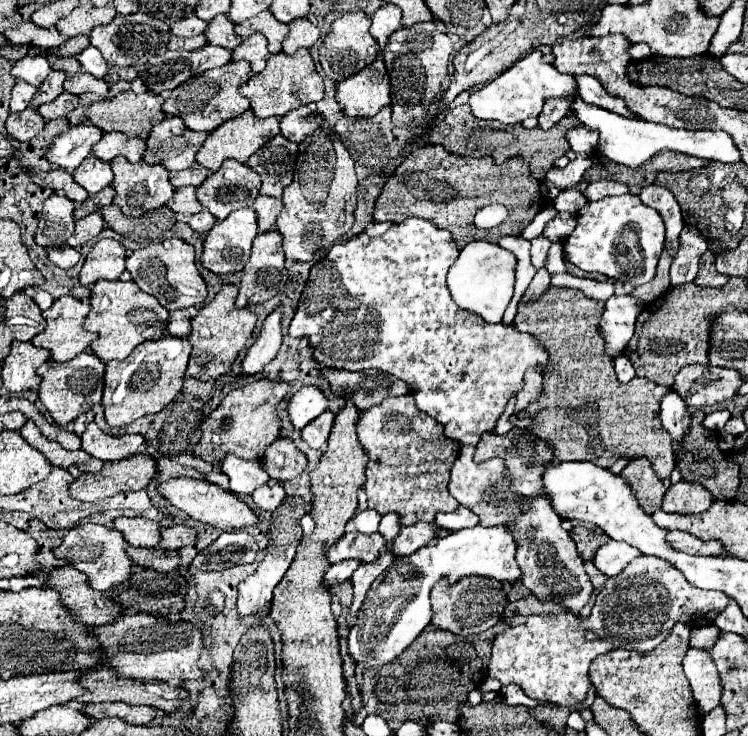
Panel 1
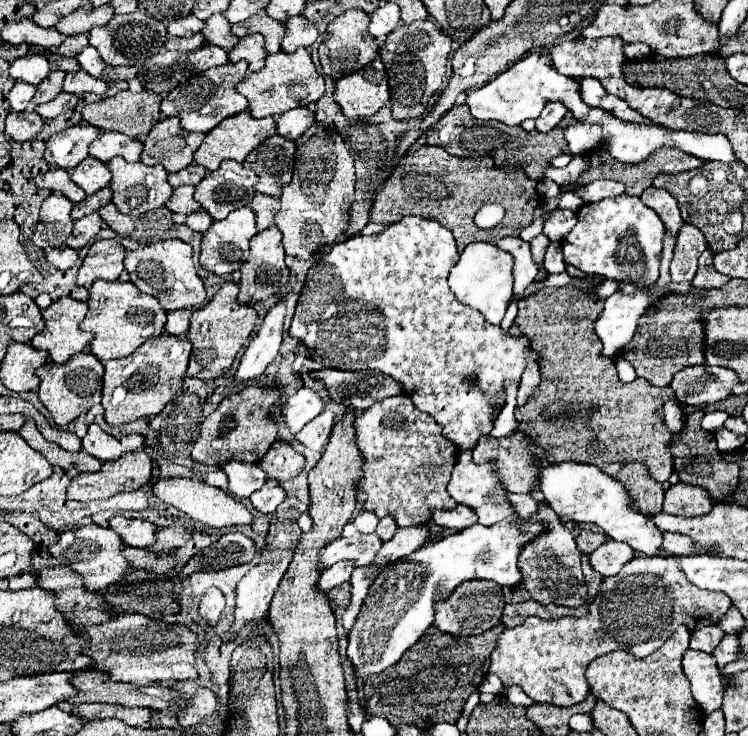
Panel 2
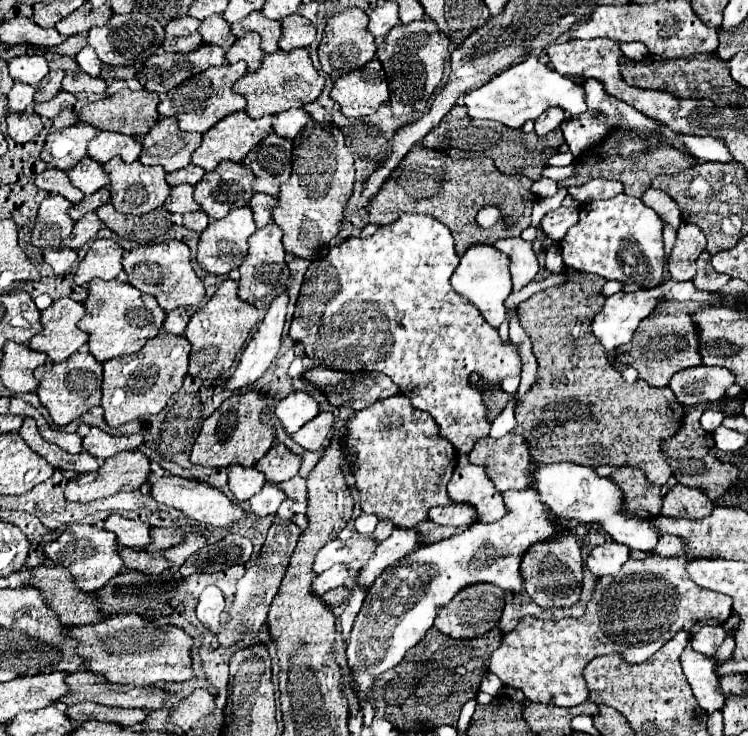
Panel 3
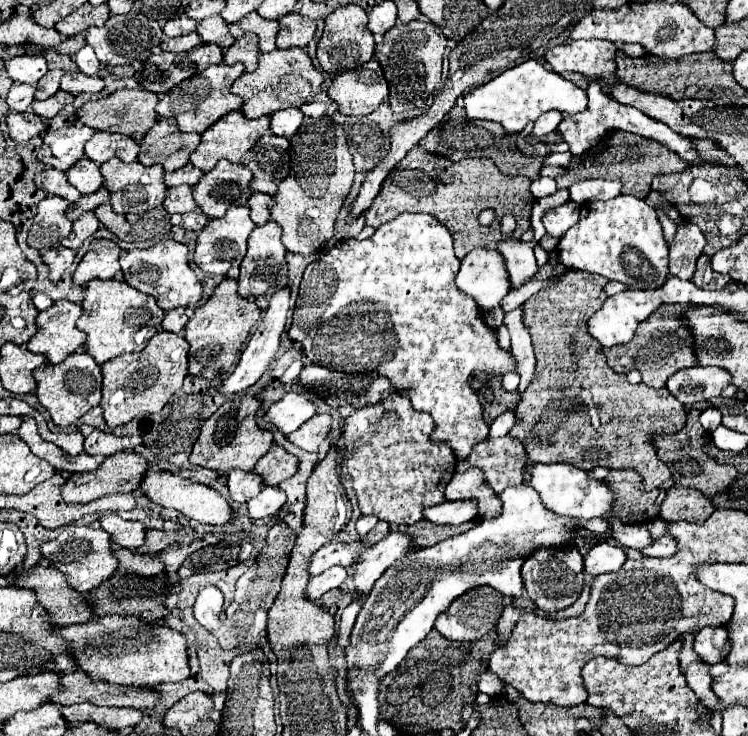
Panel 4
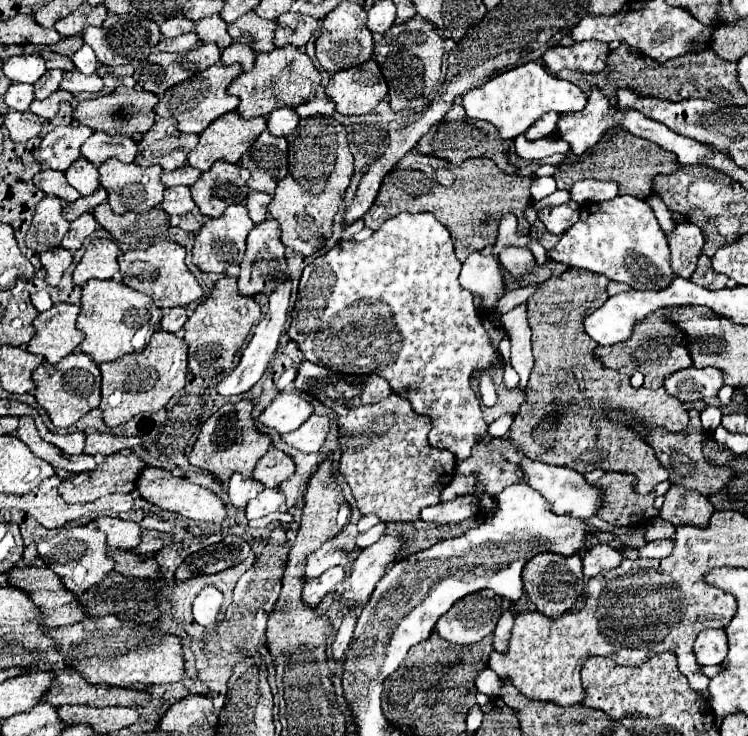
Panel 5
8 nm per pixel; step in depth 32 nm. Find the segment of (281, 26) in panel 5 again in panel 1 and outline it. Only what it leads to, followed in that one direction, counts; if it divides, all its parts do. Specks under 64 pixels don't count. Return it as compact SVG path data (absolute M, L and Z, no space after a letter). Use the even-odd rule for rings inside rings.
M298 18L288 22L288 36L282 42L282 50L286 54L294 54L298 48L310 48L314 42L320 40L320 30L306 18Z

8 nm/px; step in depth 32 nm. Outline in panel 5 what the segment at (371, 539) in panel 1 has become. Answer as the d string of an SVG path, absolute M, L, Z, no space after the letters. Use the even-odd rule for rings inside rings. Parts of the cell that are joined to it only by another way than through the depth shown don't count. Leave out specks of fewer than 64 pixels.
M320 548L316 552L312 552L306 558L306 568L304 568L304 580L312 580L318 578L322 572L326 572L332 566L346 566L350 562L350 556L346 552L338 552L338 550L328 550L328 548Z

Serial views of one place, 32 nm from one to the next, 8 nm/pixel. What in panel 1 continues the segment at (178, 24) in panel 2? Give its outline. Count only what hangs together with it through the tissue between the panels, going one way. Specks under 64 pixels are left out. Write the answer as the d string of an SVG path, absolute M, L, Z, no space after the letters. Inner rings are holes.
M188 16L188 18L180 18L180 20L172 22L170 24L170 32L174 36L186 38L186 36L196 36L196 34L204 32L204 26L208 26L204 20L196 18L196 16Z

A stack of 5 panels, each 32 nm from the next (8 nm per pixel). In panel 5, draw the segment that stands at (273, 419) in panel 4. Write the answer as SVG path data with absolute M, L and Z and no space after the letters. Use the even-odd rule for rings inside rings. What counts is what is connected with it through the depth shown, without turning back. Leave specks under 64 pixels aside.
M280 392L260 414L260 422L266 428L274 428L278 434L296 430L312 414L312 404L296 392Z

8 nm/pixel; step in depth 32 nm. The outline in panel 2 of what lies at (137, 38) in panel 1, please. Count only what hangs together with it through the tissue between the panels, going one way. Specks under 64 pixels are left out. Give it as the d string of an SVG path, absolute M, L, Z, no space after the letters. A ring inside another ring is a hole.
M132 12L124 16L114 16L106 26L92 28L90 30L90 46L94 46L100 52L100 58L110 66L138 66L144 64L148 56L154 56L166 42L166 26L146 16L144 12Z

